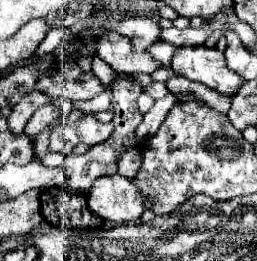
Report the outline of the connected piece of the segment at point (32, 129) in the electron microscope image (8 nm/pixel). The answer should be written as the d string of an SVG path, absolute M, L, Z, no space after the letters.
M48 104L48 106L42 106L42 108L38 108L36 112L34 112L34 116L30 118L30 122L26 124L26 134L28 136L36 136L36 134L40 134L48 124L52 124L54 120L58 120L58 116L60 116L60 110L56 110L56 106L54 104Z

